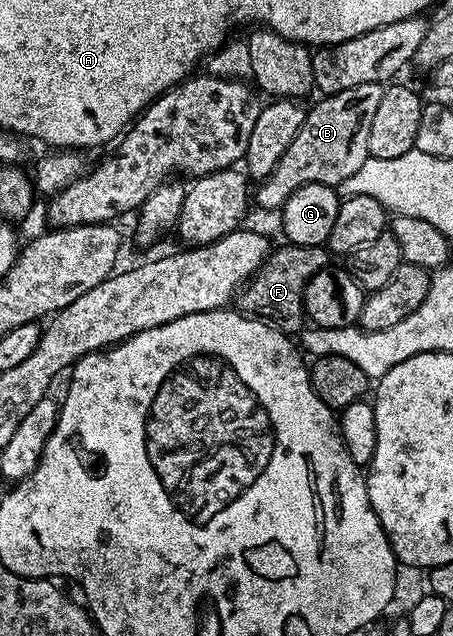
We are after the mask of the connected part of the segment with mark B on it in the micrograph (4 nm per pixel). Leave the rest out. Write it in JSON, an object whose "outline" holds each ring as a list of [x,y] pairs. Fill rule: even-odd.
{"outline":[[[383,83],[354,85],[354,89],[342,89],[342,93],[317,98],[317,103],[307,108],[294,141],[290,141],[286,153],[282,153],[282,161],[274,165],[267,179],[257,186],[260,187],[257,191],[255,188],[255,206],[257,203],[264,211],[279,212],[284,202],[302,185],[317,183],[336,189],[346,177],[358,173],[370,157],[366,149],[370,121],[382,102],[384,89]]]}

